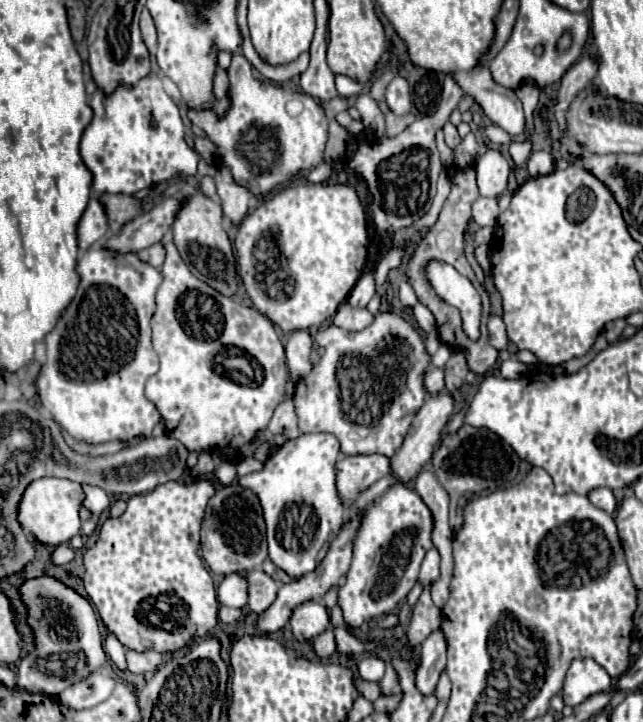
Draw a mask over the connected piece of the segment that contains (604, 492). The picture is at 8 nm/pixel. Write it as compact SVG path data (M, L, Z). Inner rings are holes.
M595 488L587 494L587 498L591 500L593 506L597 506L597 508L609 512L609 514L613 514L615 508L617 508L617 498L615 498L611 488Z

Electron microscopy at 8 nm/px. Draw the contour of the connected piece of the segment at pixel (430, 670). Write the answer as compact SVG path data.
M435 630L423 644L421 644L421 658L415 672L415 688L423 696L435 694L437 680L445 670L447 660L447 642L441 630Z

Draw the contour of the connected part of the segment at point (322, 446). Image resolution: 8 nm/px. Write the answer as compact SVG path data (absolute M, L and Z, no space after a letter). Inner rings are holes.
M323 432L301 434L285 440L259 472L239 478L241 486L251 488L259 496L267 524L269 558L291 578L301 578L315 570L325 542L329 548L345 522L345 508L335 488L337 456L339 440L335 436Z

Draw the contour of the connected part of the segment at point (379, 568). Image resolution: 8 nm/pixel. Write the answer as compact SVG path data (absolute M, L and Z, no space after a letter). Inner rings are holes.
M405 484L391 486L379 500L365 506L365 516L355 538L353 562L345 586L339 586L337 594L337 604L343 610L347 626L359 628L365 620L391 612L409 594L425 552L433 548L431 528L433 518L429 508Z

